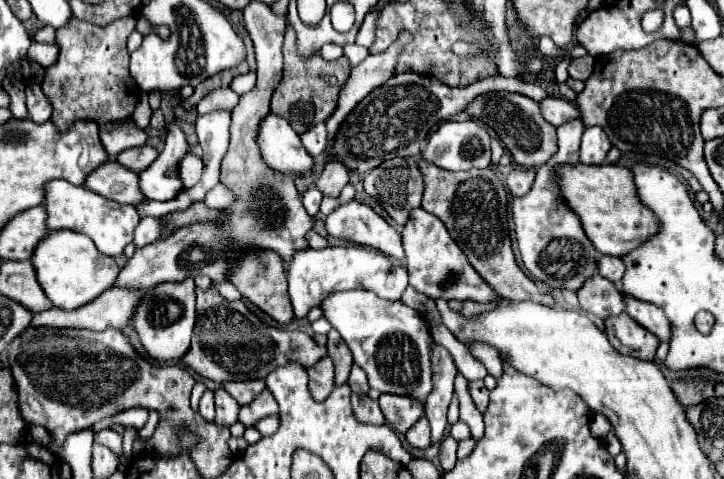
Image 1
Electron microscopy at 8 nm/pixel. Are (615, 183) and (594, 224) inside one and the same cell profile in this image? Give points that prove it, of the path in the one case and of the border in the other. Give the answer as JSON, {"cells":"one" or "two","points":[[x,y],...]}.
{"cells":"one","points":[[606,192],[592,210]]}

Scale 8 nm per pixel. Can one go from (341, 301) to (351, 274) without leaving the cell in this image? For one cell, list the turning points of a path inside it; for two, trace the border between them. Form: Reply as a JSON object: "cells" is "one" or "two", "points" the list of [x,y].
{"cells":"two","points":[[321,307],[321,303],[326,298],[329,298],[330,294],[339,291],[353,290],[356,288],[371,290],[380,298],[386,300],[401,301]]}

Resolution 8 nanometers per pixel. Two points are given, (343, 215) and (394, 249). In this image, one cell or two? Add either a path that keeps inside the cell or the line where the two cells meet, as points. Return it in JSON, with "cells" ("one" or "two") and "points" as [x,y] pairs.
{"cells":"one","points":[[350,218],[372,238]]}

